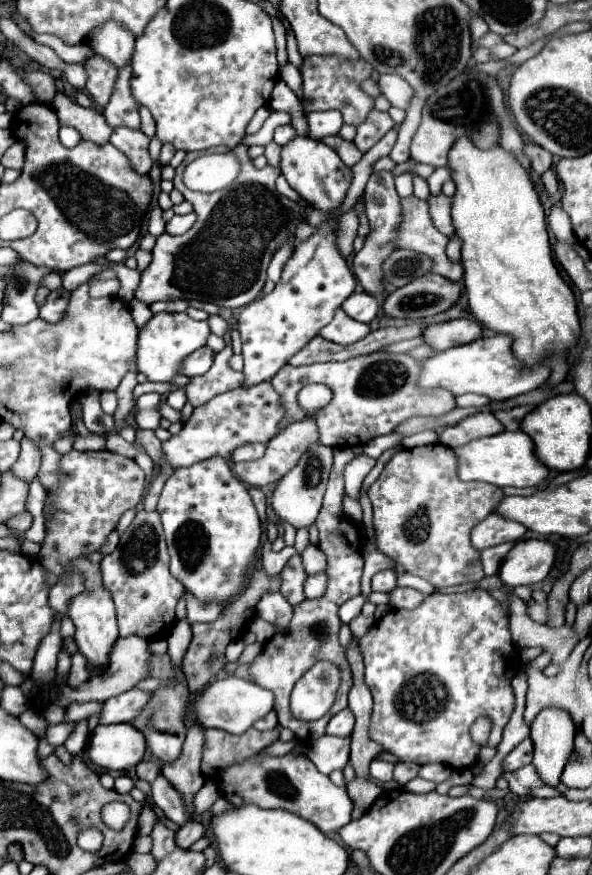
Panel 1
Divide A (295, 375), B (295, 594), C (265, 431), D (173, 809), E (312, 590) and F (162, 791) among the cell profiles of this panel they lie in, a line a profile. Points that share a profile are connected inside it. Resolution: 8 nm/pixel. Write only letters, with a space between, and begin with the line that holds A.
A
B
C
D F
E

